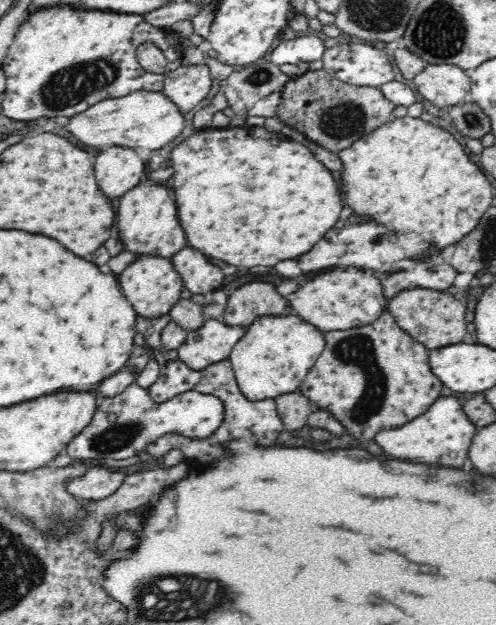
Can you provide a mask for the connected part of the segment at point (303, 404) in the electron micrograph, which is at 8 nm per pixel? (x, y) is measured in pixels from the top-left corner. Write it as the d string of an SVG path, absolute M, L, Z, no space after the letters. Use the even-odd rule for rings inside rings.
M301 391L281 393L280 396L274 398L274 401L284 428L291 432L305 426L308 416L314 409Z

